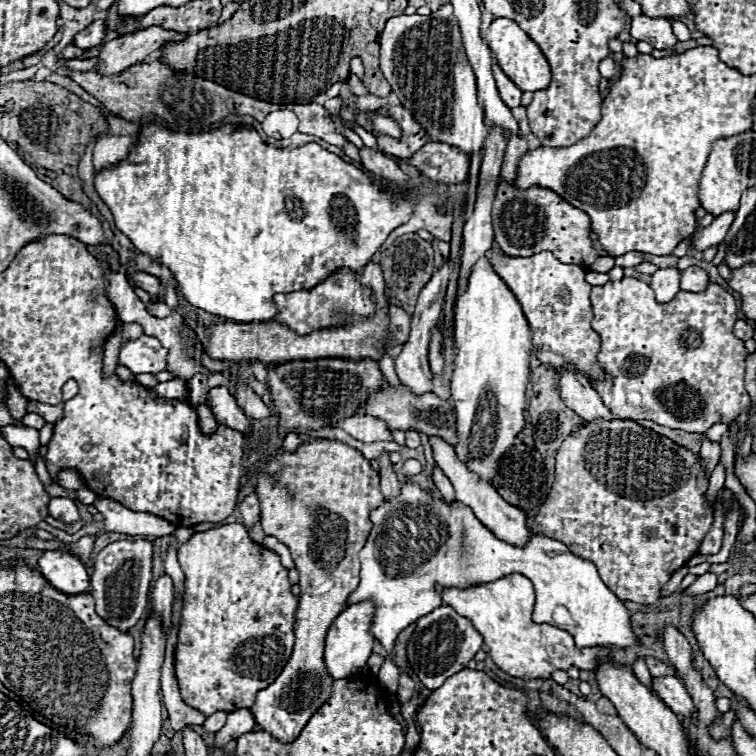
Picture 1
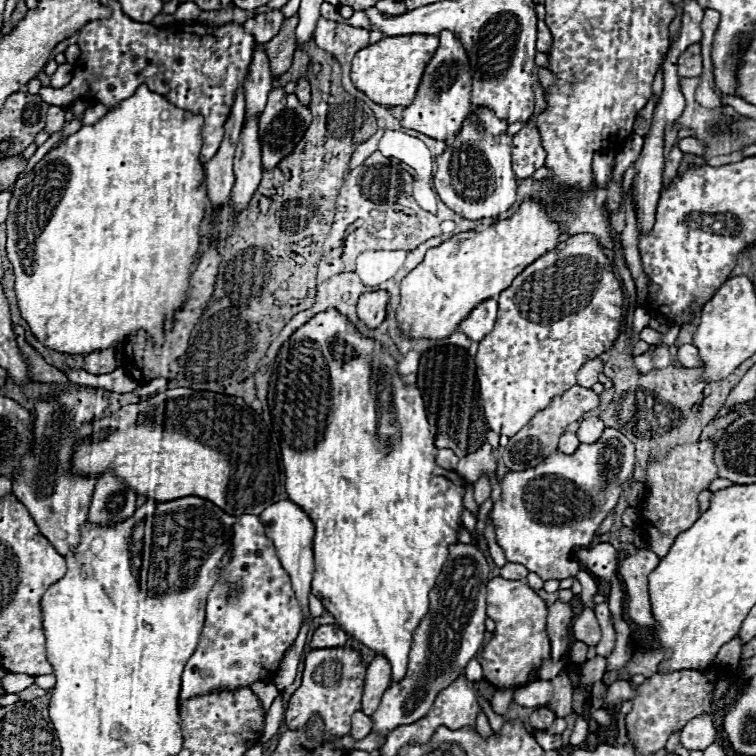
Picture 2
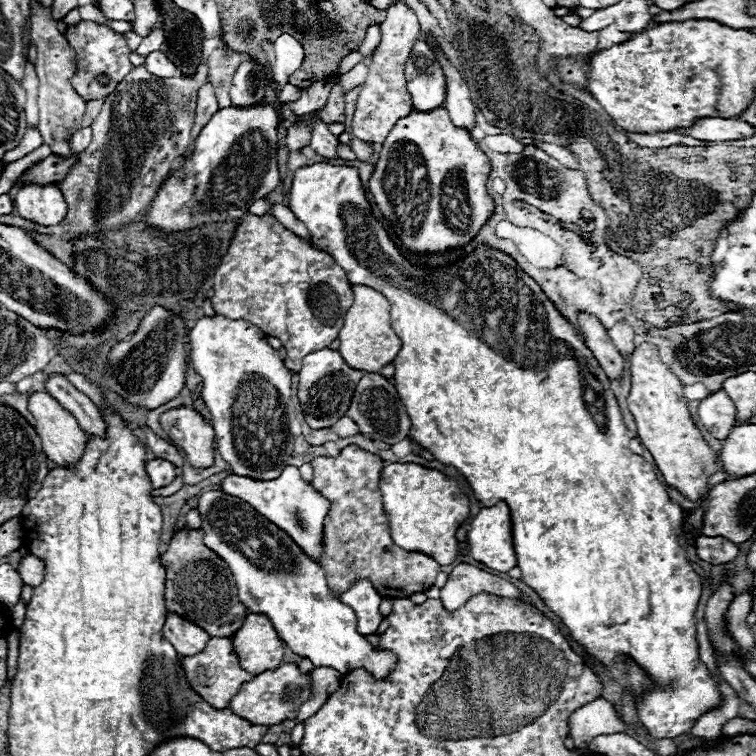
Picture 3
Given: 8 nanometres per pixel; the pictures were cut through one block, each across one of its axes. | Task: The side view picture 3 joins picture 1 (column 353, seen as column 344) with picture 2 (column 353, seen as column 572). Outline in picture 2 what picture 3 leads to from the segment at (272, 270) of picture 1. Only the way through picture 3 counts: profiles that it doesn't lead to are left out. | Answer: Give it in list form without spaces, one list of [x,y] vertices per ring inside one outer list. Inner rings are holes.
[[[326,310],[326,312],[320,312],[316,314],[310,322],[306,322],[302,328],[298,328],[292,338],[282,346],[282,350],[278,352],[278,358],[272,366],[272,378],[270,378],[270,390],[268,390],[268,406],[270,406],[270,412],[272,412],[272,420],[282,420],[282,464],[284,464],[284,474],[286,474],[286,492],[288,492],[288,498],[292,498],[292,502],[296,502],[298,506],[302,506],[306,510],[306,514],[310,516],[310,520],[314,522],[316,526],[316,534],[314,534],[314,540],[312,540],[312,550],[314,550],[314,564],[316,564],[316,570],[314,570],[314,580],[312,580],[312,594],[318,596],[318,600],[322,602],[322,606],[334,616],[336,620],[336,626],[340,626],[348,636],[352,636],[356,642],[360,642],[362,646],[374,650],[376,654],[382,654],[390,666],[392,666],[392,682],[400,682],[404,676],[406,676],[406,668],[408,668],[408,654],[412,650],[412,638],[414,638],[414,630],[418,628],[420,620],[424,620],[426,612],[428,612],[428,594],[430,590],[434,588],[436,584],[436,578],[438,574],[442,572],[442,564],[446,562],[446,556],[448,556],[448,546],[450,544],[458,544],[458,530],[462,528],[462,512],[464,512],[464,494],[466,494],[466,486],[470,488],[470,484],[466,484],[466,478],[462,478],[458,472],[450,472],[450,470],[444,470],[436,464],[436,452],[438,448],[434,446],[434,436],[430,434],[430,426],[428,426],[428,418],[426,418],[426,410],[424,410],[424,400],[420,396],[420,390],[416,386],[406,386],[398,374],[398,368],[396,368],[396,360],[380,346],[376,344],[374,340],[362,336],[340,312],[336,310]]]

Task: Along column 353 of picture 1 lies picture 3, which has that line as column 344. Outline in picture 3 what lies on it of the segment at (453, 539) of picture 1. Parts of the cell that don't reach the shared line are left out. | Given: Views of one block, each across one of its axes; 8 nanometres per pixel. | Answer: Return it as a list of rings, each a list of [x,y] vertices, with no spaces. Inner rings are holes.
[[[368,580],[356,582],[350,590],[346,590],[340,596],[340,600],[356,612],[360,634],[376,634],[378,632],[378,628],[384,620],[384,616],[378,610],[382,596],[374,590],[374,586]]]

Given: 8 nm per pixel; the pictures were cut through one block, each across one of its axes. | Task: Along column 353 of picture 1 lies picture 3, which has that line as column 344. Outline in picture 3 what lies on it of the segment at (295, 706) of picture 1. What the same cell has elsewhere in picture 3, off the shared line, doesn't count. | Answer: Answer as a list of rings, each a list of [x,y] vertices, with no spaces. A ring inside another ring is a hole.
[[[350,444],[336,458],[316,456],[310,464],[314,470],[314,490],[330,502],[324,520],[324,554],[320,566],[326,572],[328,588],[334,596],[346,592],[360,578],[370,580],[382,598],[408,598],[434,586],[440,564],[426,554],[398,548],[390,538],[388,516],[378,488],[384,460],[378,454]]]

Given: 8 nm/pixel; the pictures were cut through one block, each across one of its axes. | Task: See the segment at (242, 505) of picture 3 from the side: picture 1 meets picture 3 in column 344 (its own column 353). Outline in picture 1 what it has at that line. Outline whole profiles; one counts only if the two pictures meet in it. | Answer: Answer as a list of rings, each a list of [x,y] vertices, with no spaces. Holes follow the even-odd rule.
[[[360,602],[360,604],[352,604],[346,610],[342,610],[338,618],[332,622],[328,636],[326,636],[326,646],[324,646],[324,664],[332,678],[338,680],[338,678],[358,674],[368,662],[372,654],[372,646],[374,646],[374,636],[370,634],[372,614],[374,614],[372,602]]]

